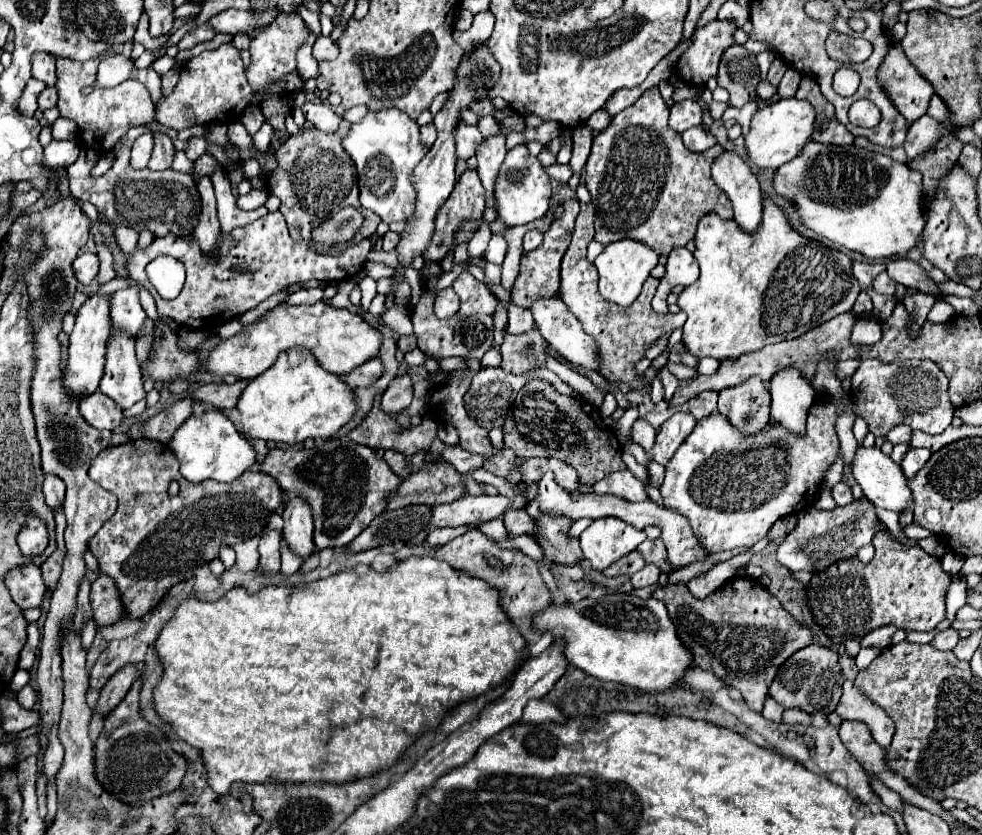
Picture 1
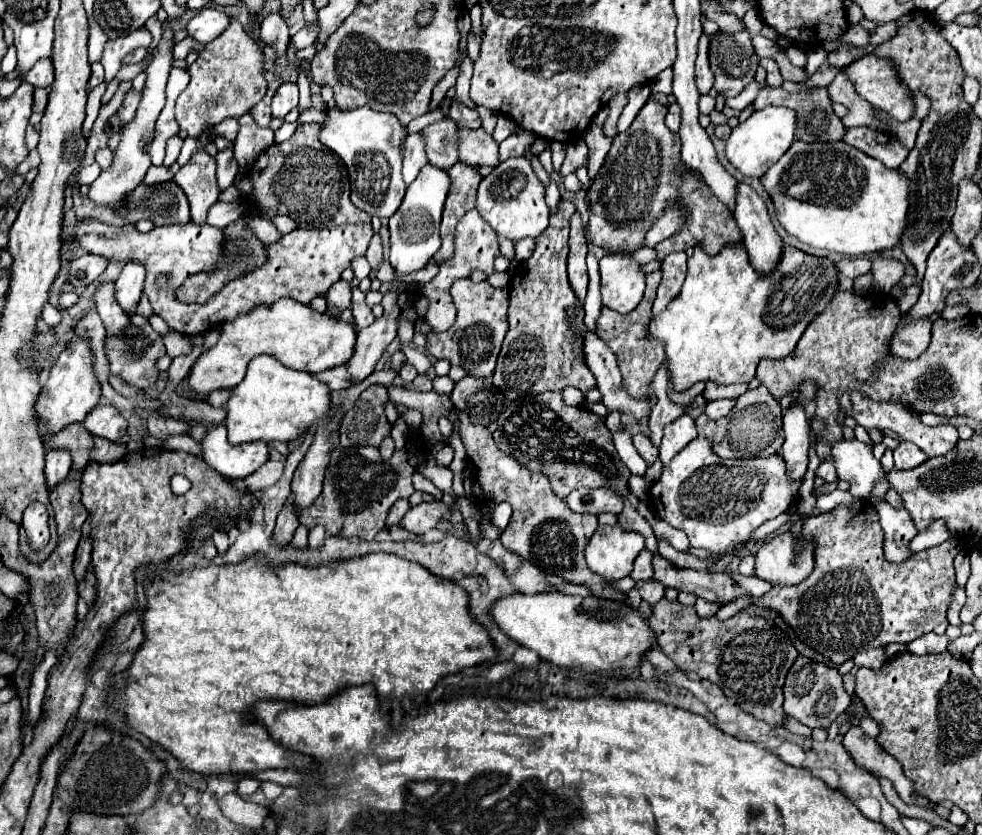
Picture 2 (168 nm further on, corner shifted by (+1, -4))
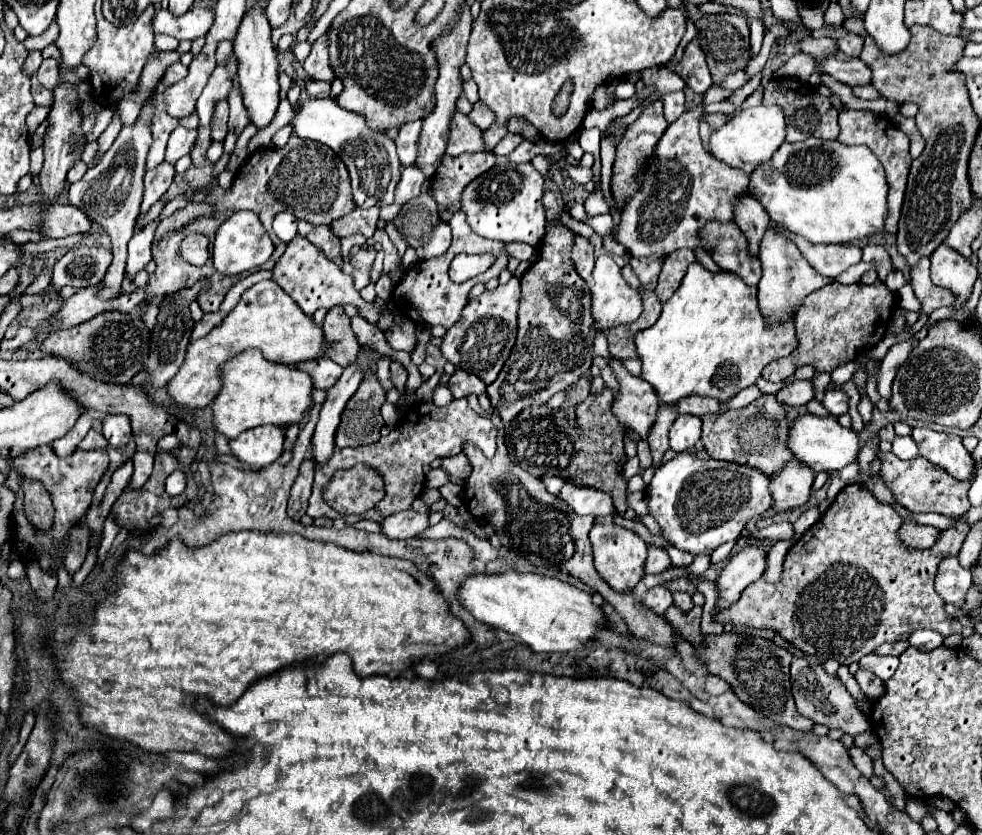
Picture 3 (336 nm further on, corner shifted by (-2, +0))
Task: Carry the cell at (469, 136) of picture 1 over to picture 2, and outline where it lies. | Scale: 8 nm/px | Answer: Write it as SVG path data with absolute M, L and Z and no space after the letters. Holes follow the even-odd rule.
M442 119L420 131L426 141L426 157L430 165L448 169L458 161L456 129L458 127L452 119Z

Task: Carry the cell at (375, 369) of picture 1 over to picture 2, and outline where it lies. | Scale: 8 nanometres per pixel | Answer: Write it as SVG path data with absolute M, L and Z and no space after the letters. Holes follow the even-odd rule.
M344 365L334 367L334 369L328 369L328 371L320 371L314 377L318 381L326 383L332 391L340 391L340 389L346 389L348 387L348 371L346 371Z

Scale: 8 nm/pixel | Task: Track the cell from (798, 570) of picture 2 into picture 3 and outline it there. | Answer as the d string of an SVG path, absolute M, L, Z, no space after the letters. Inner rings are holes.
M747 545L729 559L729 565L721 571L721 575L717 579L719 599L717 599L715 613L731 603L735 603L735 599L739 599L739 595L743 593L745 587L749 587L751 583L761 579L763 571L767 569L769 551L771 551L769 545L759 545L759 547Z

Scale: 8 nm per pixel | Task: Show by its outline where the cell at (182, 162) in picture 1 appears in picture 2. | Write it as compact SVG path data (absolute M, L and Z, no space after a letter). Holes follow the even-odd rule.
M204 127L200 133L200 149L190 157L190 161L180 167L174 181L184 191L190 203L190 217L196 225L206 225L206 213L212 203L218 201L218 183L216 183L216 159L204 149L210 127Z

